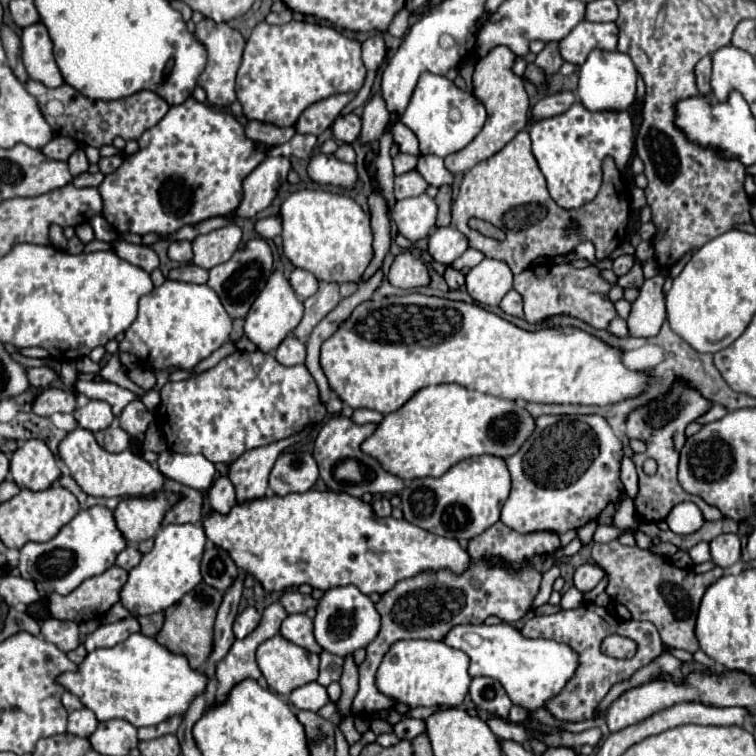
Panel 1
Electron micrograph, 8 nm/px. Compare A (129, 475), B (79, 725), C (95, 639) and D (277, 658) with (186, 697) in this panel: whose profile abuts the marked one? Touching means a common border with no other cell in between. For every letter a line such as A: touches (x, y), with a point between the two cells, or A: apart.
A: apart
B: touches (92, 712)
C: touches (114, 645)
D: apart

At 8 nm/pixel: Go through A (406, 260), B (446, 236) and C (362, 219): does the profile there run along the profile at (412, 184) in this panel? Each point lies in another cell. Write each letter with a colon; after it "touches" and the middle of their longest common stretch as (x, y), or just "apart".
A: apart
B: apart
C: apart

